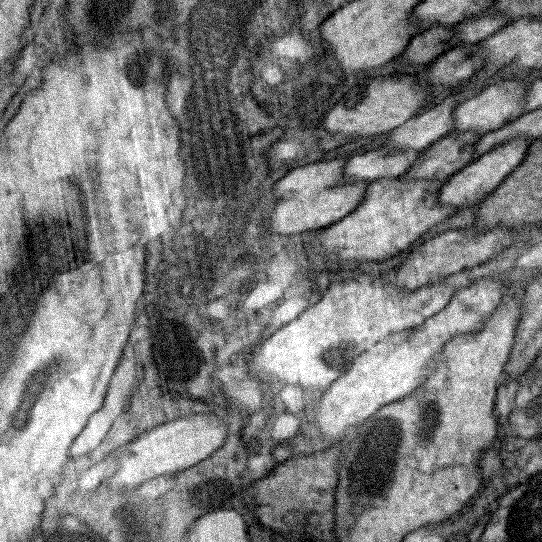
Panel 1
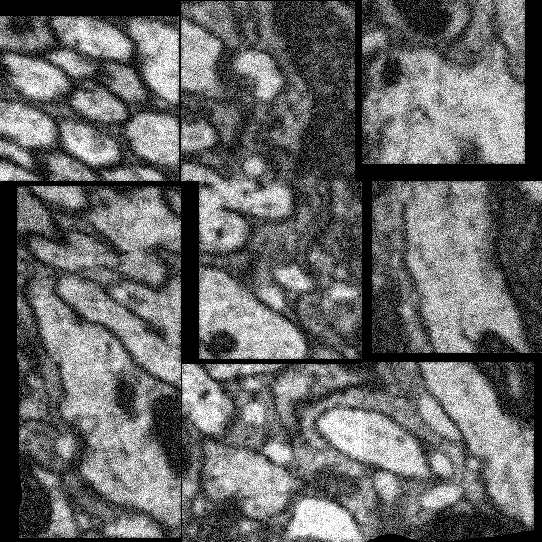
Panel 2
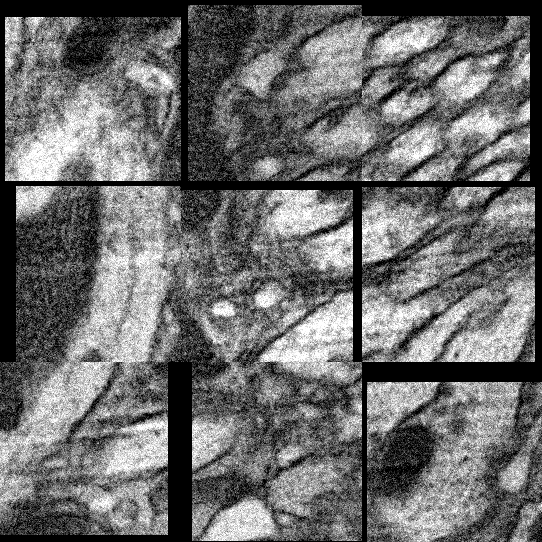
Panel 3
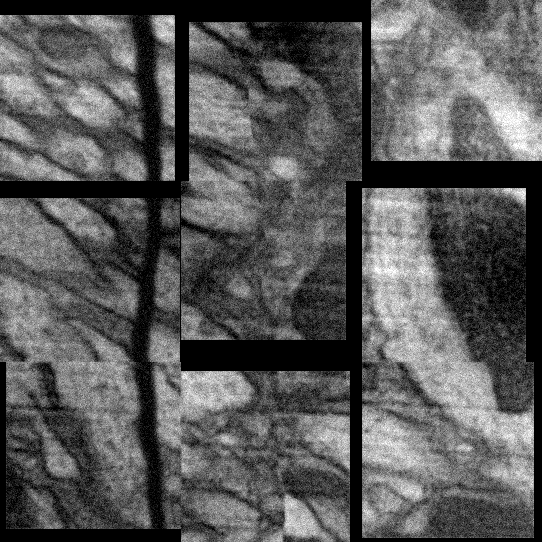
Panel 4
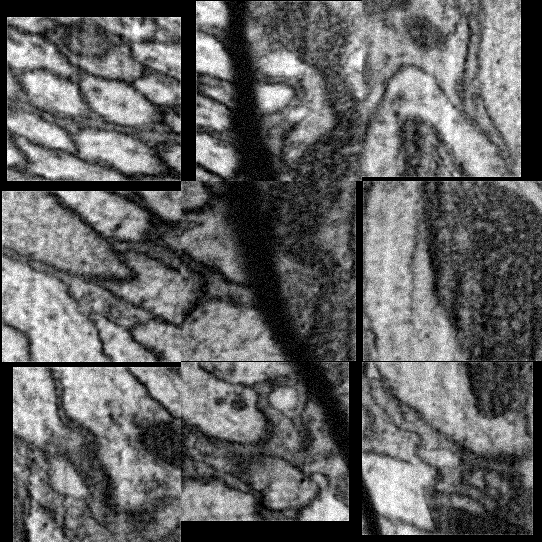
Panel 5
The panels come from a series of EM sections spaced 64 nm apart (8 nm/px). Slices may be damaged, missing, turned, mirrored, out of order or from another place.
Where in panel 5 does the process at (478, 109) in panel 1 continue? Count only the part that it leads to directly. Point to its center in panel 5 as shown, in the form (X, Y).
(117, 151)

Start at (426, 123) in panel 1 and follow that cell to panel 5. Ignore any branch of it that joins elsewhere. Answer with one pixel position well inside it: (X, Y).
(212, 153)

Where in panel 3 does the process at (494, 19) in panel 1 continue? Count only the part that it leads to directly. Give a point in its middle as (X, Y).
(421, 69)

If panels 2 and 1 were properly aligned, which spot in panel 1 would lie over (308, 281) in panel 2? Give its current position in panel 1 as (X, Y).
(248, 298)

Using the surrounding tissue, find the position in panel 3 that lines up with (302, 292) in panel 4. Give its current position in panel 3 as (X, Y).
(202, 342)

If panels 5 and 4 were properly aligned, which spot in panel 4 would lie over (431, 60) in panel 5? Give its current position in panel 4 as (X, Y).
(480, 37)

